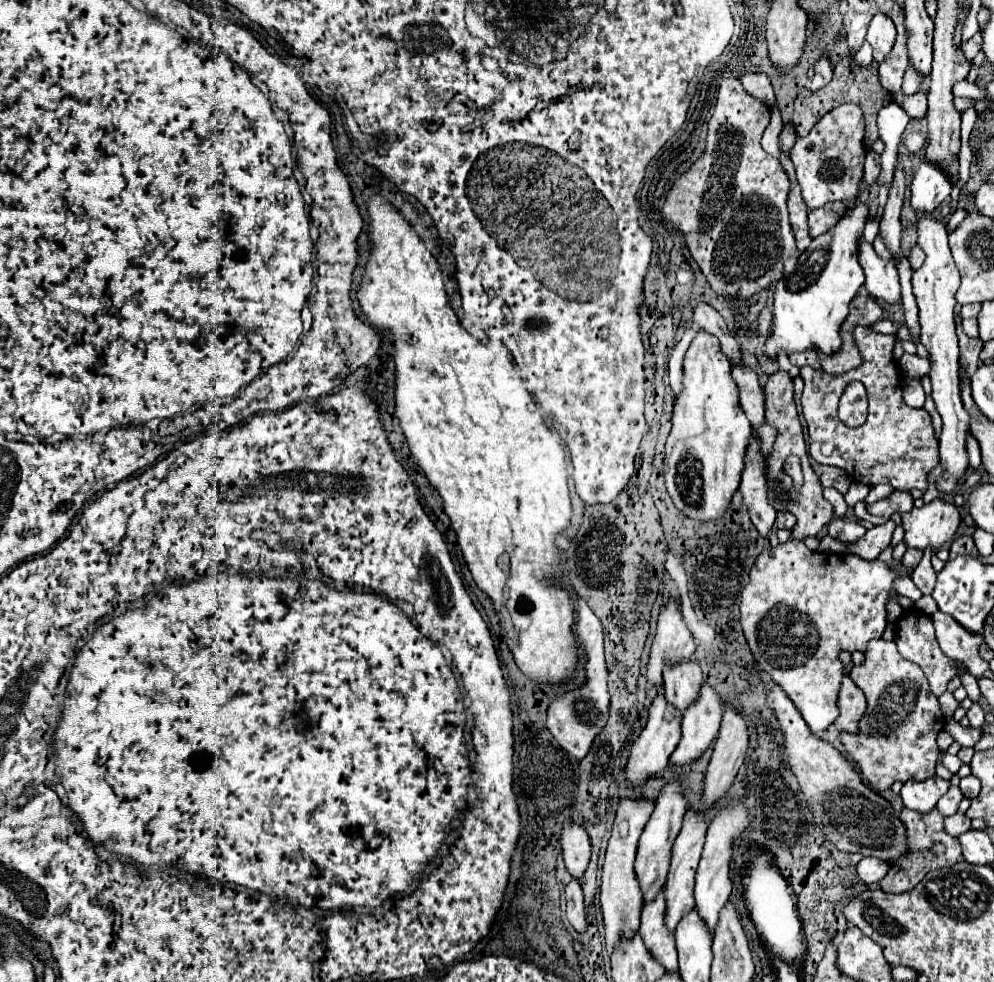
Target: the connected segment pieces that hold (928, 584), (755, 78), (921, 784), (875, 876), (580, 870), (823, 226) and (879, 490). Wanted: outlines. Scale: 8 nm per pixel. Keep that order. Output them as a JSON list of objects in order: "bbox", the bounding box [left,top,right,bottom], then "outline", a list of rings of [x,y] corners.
[{"bbox":[912,546,936,595],"outline":[[[929,546],[923,551],[922,561],[918,563],[918,567],[912,571],[912,581],[922,591],[922,595],[930,595],[936,585],[936,573],[931,564],[932,555],[933,551]]]},{"bbox":[742,73,775,108],"outline":[[[748,73],[742,77],[744,89],[756,100],[763,102],[769,108],[775,106],[775,95],[767,75],[763,73]]]},{"bbox":[900,777,950,813],"outline":[[[930,777],[924,781],[906,781],[900,795],[908,809],[928,813],[928,809],[934,809],[938,799],[948,791],[950,781],[944,781],[940,777]]]},{"bbox":[858,857,890,883],"outline":[[[864,857],[860,863],[858,863],[858,875],[864,883],[876,883],[880,881],[882,877],[886,877],[888,869],[890,869],[890,863],[882,861],[882,859],[876,859],[876,857]]]},{"bbox":[562,823,590,879],"outline":[[[574,823],[564,825],[562,829],[562,853],[564,853],[564,863],[566,871],[572,875],[572,879],[580,879],[588,867],[590,861],[590,839],[588,833]]]},{"bbox":[808,201,848,237],"outline":[[[830,201],[820,209],[814,209],[808,213],[808,225],[810,225],[810,237],[818,237],[826,231],[830,231],[842,215],[848,211],[848,205],[844,201]]]},{"bbox":[865,484,894,504],"outline":[[[878,484],[876,486],[870,487],[868,496],[865,498],[865,503],[871,504],[884,497],[887,497],[894,491],[893,487],[888,484]]]}]

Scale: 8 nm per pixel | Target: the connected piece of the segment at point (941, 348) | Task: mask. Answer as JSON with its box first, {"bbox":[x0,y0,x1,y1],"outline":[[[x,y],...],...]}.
{"bbox":[912,217,970,497],"outline":[[[920,217],[918,221],[918,245],[924,249],[926,253],[926,261],[924,265],[914,271],[912,275],[912,287],[914,287],[914,297],[916,297],[916,305],[918,305],[918,317],[920,317],[920,343],[928,349],[928,361],[932,365],[930,369],[930,381],[932,381],[932,399],[936,405],[936,411],[942,417],[942,433],[938,437],[940,441],[940,467],[942,467],[942,475],[936,481],[936,489],[940,493],[940,497],[946,497],[950,493],[956,491],[958,483],[964,479],[966,469],[968,469],[968,451],[966,451],[966,433],[970,427],[970,415],[964,411],[962,401],[960,401],[960,365],[958,365],[958,339],[956,339],[956,331],[954,331],[954,305],[956,305],[956,291],[960,285],[960,277],[958,277],[958,269],[954,265],[954,259],[950,255],[948,249],[948,235],[946,235],[946,225],[934,217]]]}

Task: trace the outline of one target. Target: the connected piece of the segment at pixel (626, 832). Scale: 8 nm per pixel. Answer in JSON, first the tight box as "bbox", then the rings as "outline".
{"bbox":[602,797,654,953],"outline":[[[624,797],[620,799],[616,821],[612,827],[612,837],[606,849],[606,861],[602,869],[602,917],[604,917],[604,931],[606,931],[606,947],[612,953],[614,943],[620,937],[632,937],[640,925],[640,911],[642,911],[642,893],[638,885],[638,877],[634,873],[634,859],[640,833],[648,823],[654,809],[654,801],[646,797]]]}

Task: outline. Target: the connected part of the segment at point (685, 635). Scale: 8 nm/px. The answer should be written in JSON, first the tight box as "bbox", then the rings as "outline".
{"bbox":[648,599,694,689],"outline":[[[668,599],[658,617],[658,629],[648,663],[648,681],[656,689],[662,689],[662,665],[666,665],[666,661],[682,661],[682,657],[692,657],[694,649],[694,637],[684,623],[680,603],[676,599]]]}

